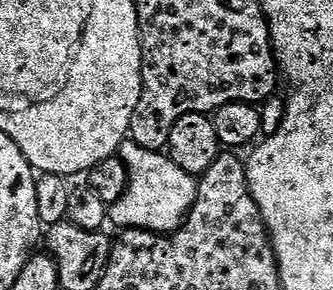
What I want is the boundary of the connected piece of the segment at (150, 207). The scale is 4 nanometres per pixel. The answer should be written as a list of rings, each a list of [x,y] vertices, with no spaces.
[[[132,143],[122,150],[121,160],[126,166],[126,189],[110,206],[110,224],[112,221],[115,225],[123,225],[119,227],[124,230],[141,229],[160,235],[178,229],[195,201],[196,178],[162,152],[140,149]]]

